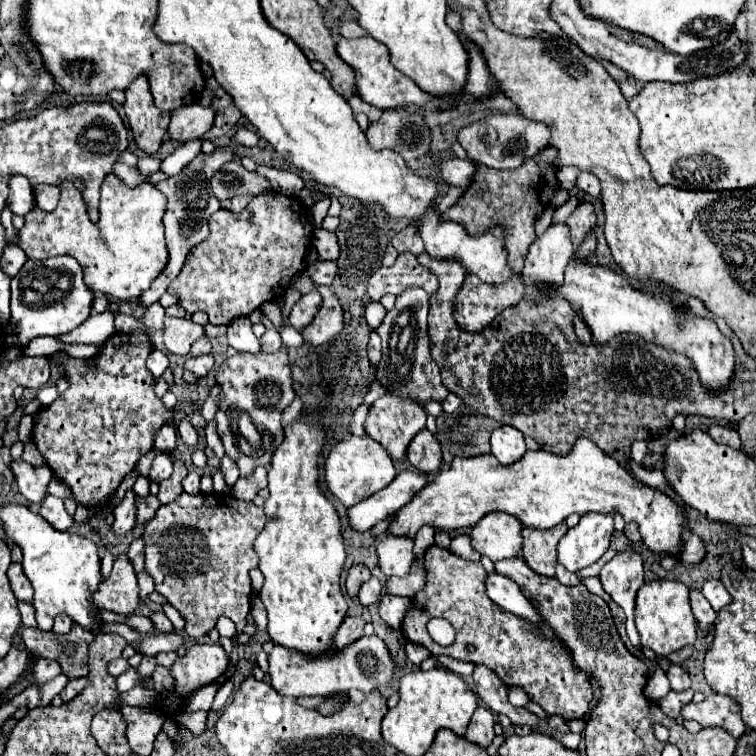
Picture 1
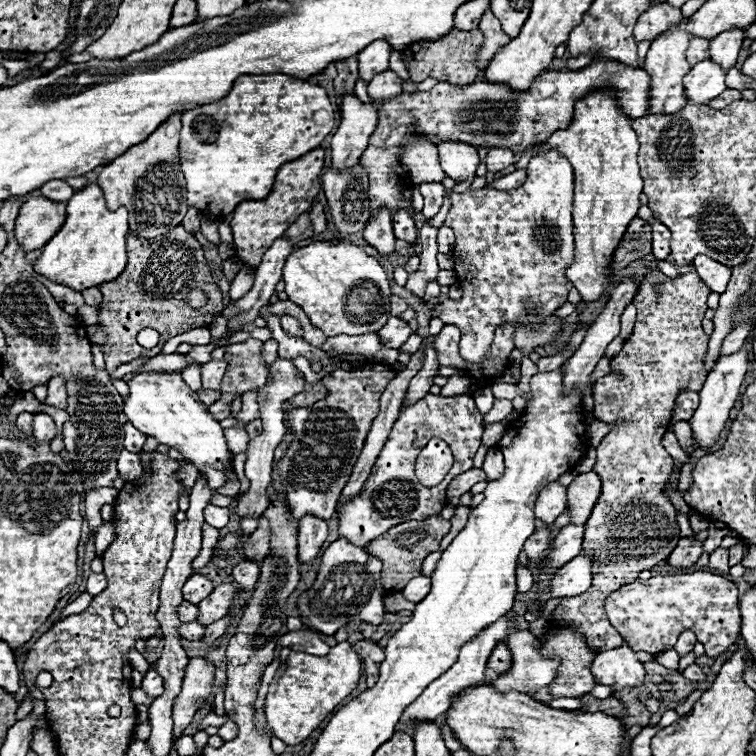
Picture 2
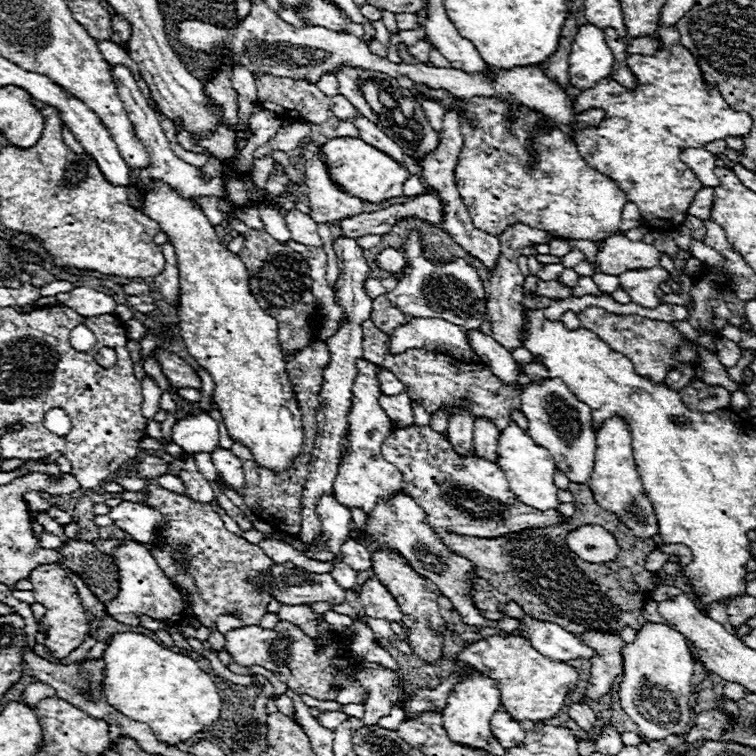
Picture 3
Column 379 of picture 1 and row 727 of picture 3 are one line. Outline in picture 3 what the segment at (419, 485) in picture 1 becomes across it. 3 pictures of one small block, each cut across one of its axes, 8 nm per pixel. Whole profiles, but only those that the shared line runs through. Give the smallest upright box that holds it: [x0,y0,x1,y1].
[492,712,526,748]

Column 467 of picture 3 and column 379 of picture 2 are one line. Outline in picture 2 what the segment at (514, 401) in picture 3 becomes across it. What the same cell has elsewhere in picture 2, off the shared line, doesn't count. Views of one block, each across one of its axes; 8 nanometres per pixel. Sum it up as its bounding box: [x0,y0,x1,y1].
[268,364,396,520]

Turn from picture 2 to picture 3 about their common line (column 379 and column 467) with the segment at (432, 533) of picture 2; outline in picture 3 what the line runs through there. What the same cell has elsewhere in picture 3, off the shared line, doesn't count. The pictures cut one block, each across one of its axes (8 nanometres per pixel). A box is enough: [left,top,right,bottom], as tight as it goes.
[442,484,666,636]

